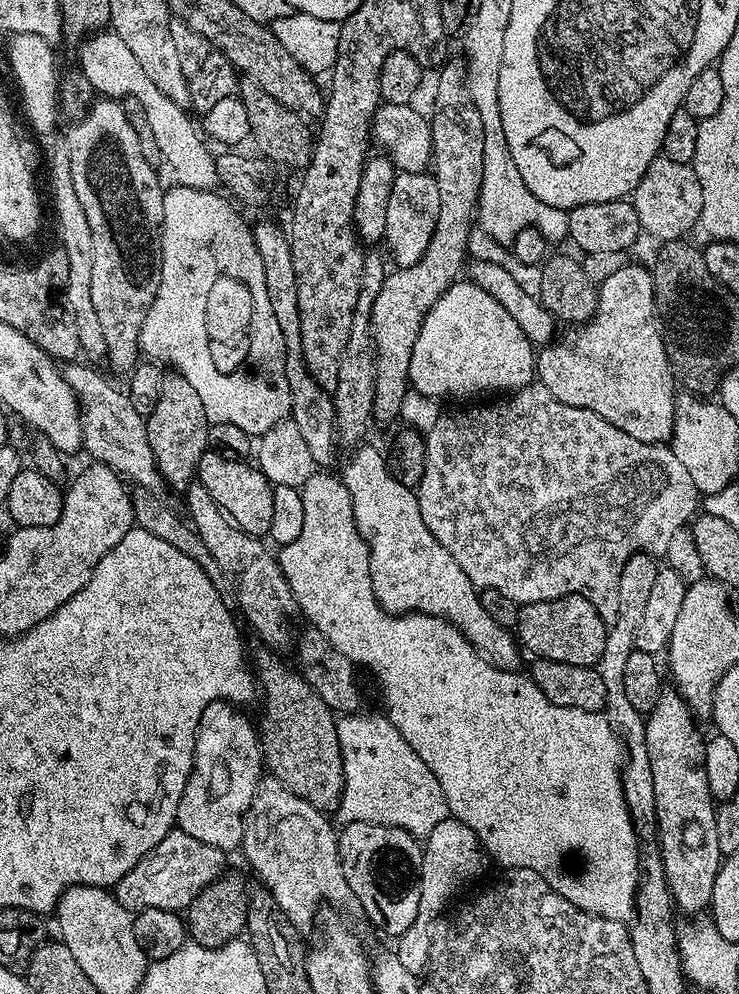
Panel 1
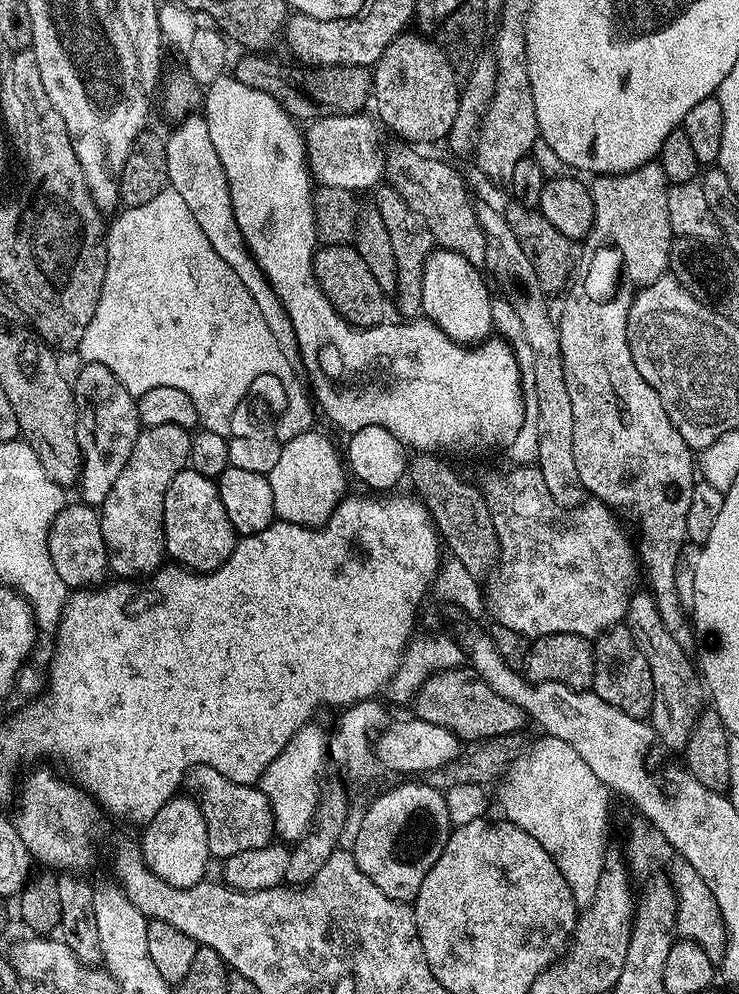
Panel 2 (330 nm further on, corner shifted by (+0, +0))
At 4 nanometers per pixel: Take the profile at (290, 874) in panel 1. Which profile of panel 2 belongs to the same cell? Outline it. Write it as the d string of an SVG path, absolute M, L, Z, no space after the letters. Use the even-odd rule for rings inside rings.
M200 764L188 769L186 788L198 801L208 823L208 850L213 857L227 858L242 850L254 850L273 843L276 823L270 802L260 787L227 780L218 774L218 770Z

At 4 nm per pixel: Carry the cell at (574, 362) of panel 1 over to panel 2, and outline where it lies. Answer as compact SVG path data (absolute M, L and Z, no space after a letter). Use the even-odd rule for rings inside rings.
M656 162L644 164L640 168L623 172L617 176L596 176L593 181L591 181L590 187L592 201L594 202L594 226L590 230L590 234L584 237L582 241L584 253L581 256L579 253L578 267L567 285L566 295L563 297L563 299L565 298L564 309L561 310L560 316L558 315L562 366L566 374L566 390L570 390L570 406L574 410L574 466L578 466L578 478L582 478L582 486L589 497L599 500L601 504L607 504L613 510L619 510L621 513L633 512L636 515L636 520L640 523L641 532L641 544L640 540L638 544L638 560L642 565L643 579L648 579L649 585L647 584L647 587L650 589L654 602L658 606L658 614L662 614L662 623L666 626L666 630L670 630L670 634L674 634L674 642L678 642L678 646L682 646L686 650L692 650L697 647L698 640L694 635L694 628L690 623L686 605L678 598L676 567L678 566L680 552L688 540L688 535L686 534L686 510L690 510L690 494L694 494L694 486L698 483L698 468L694 463L693 449L689 448L687 442L684 441L682 434L674 426L674 422L670 422L670 418L666 414L666 406L662 406L662 398L658 398L654 386L650 386L646 382L646 378L642 378L642 374L638 374L638 366L634 366L634 358L630 354L628 335L626 334L630 306L634 302L637 291L659 280L661 276L668 272L668 255L672 249L674 239L674 233L670 226L670 213L666 211L666 198L668 197L670 185L668 179L664 177L664 172L661 170L659 163Z

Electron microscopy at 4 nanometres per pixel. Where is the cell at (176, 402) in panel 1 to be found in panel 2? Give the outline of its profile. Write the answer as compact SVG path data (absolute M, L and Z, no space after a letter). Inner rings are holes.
M182 426L144 428L138 442L134 442L134 454L130 454L130 462L126 462L126 470L118 474L118 482L114 482L110 494L106 494L103 504L99 505L108 567L119 579L143 581L152 573L160 571L165 563L166 490L170 482L174 482L174 474L189 467L191 441L192 432Z

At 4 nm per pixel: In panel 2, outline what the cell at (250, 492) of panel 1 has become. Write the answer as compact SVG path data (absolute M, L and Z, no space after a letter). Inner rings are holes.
M191 466L174 474L174 482L166 490L164 503L164 551L177 565L193 572L212 572L230 558L237 542L234 526L226 518L219 483L206 474L198 474Z

